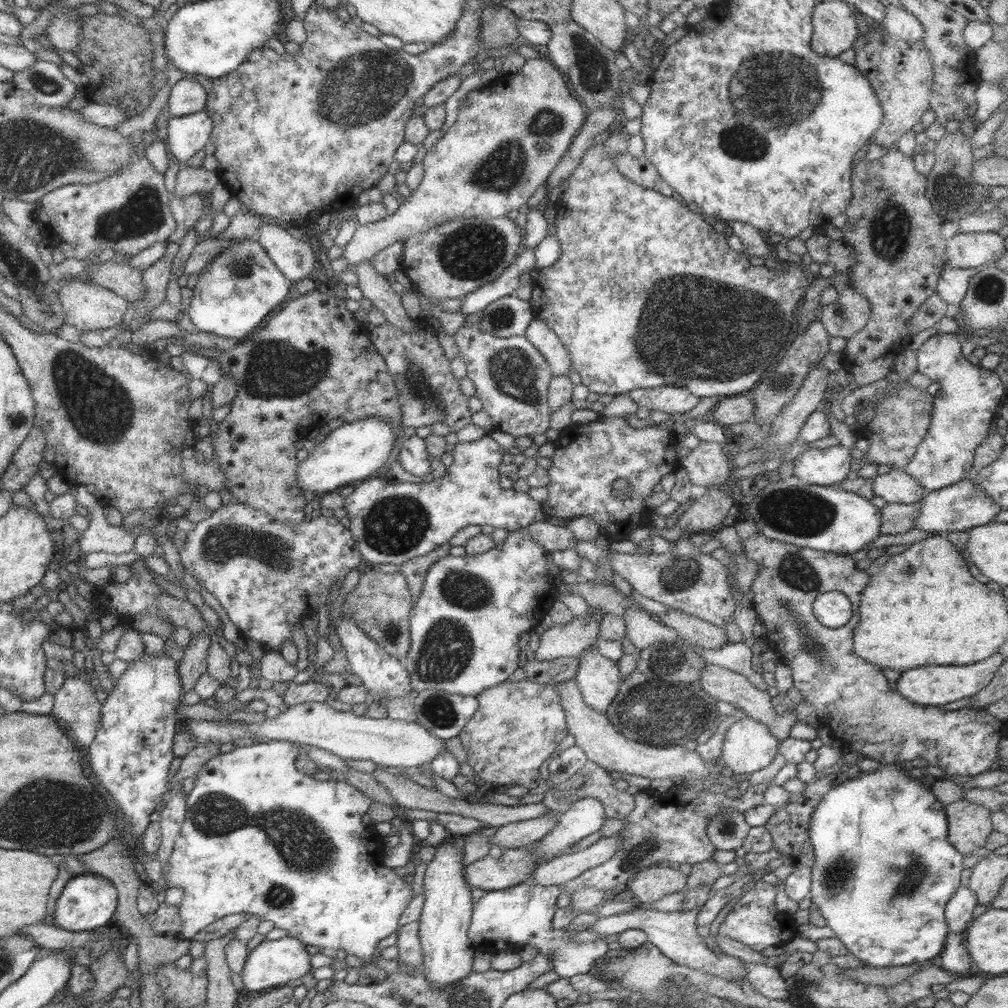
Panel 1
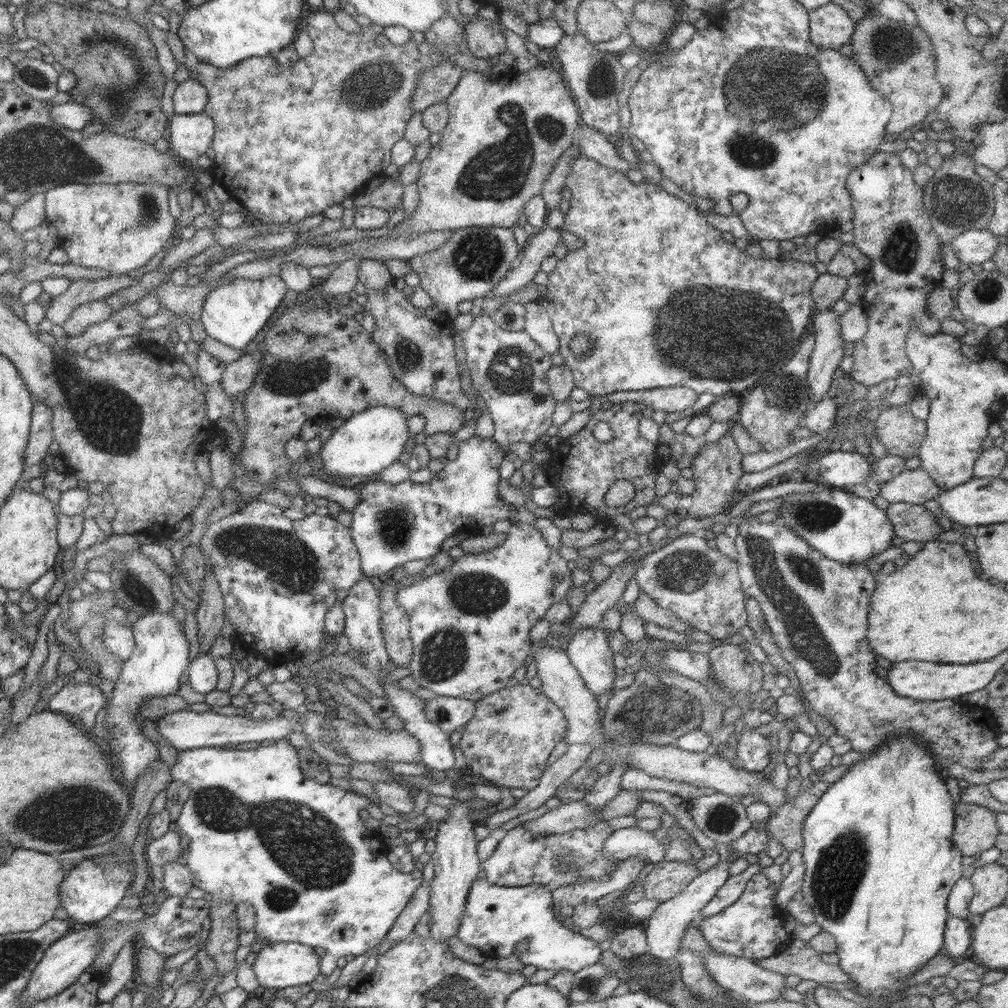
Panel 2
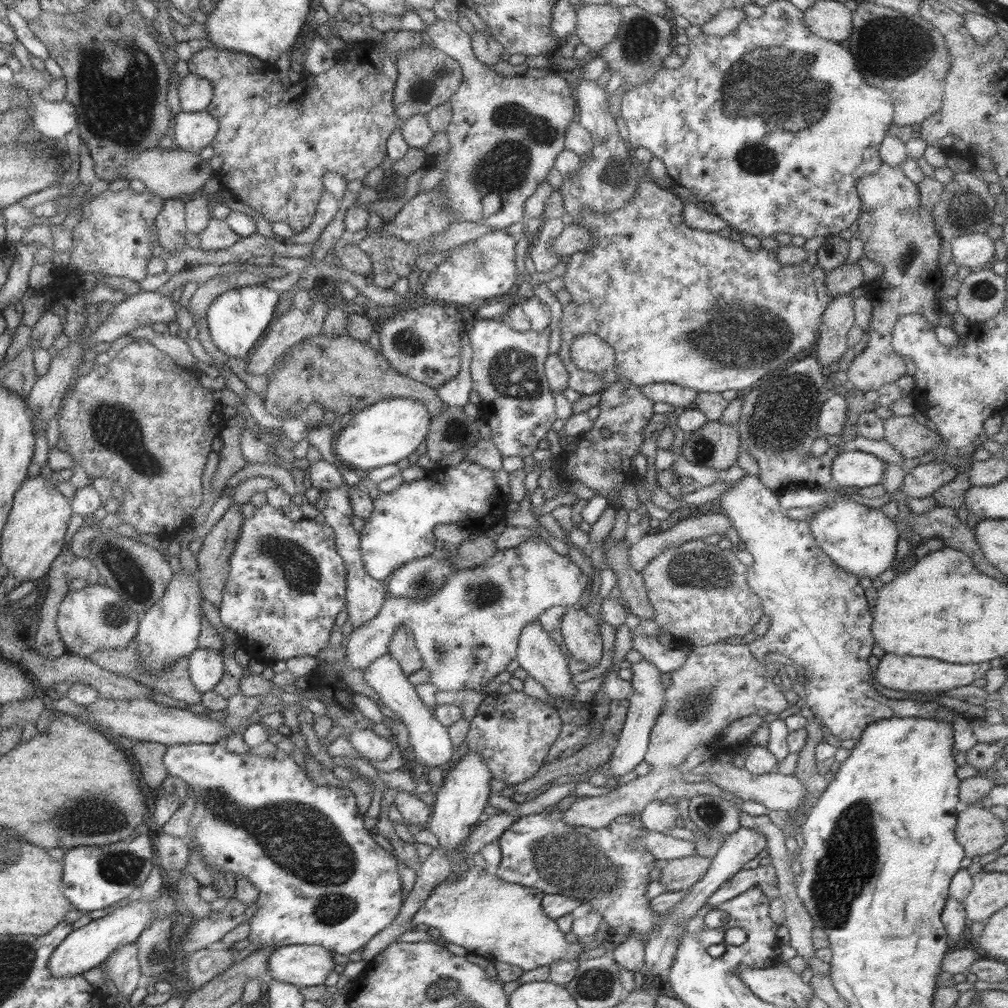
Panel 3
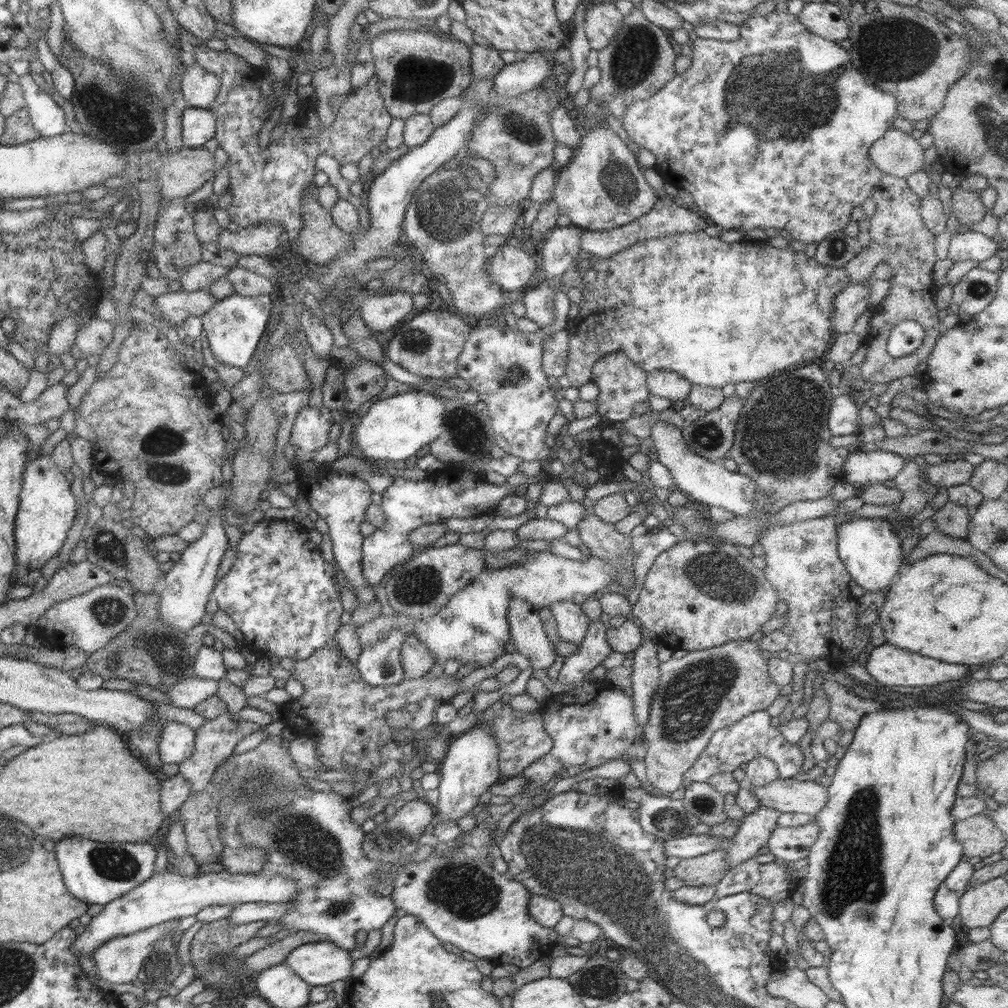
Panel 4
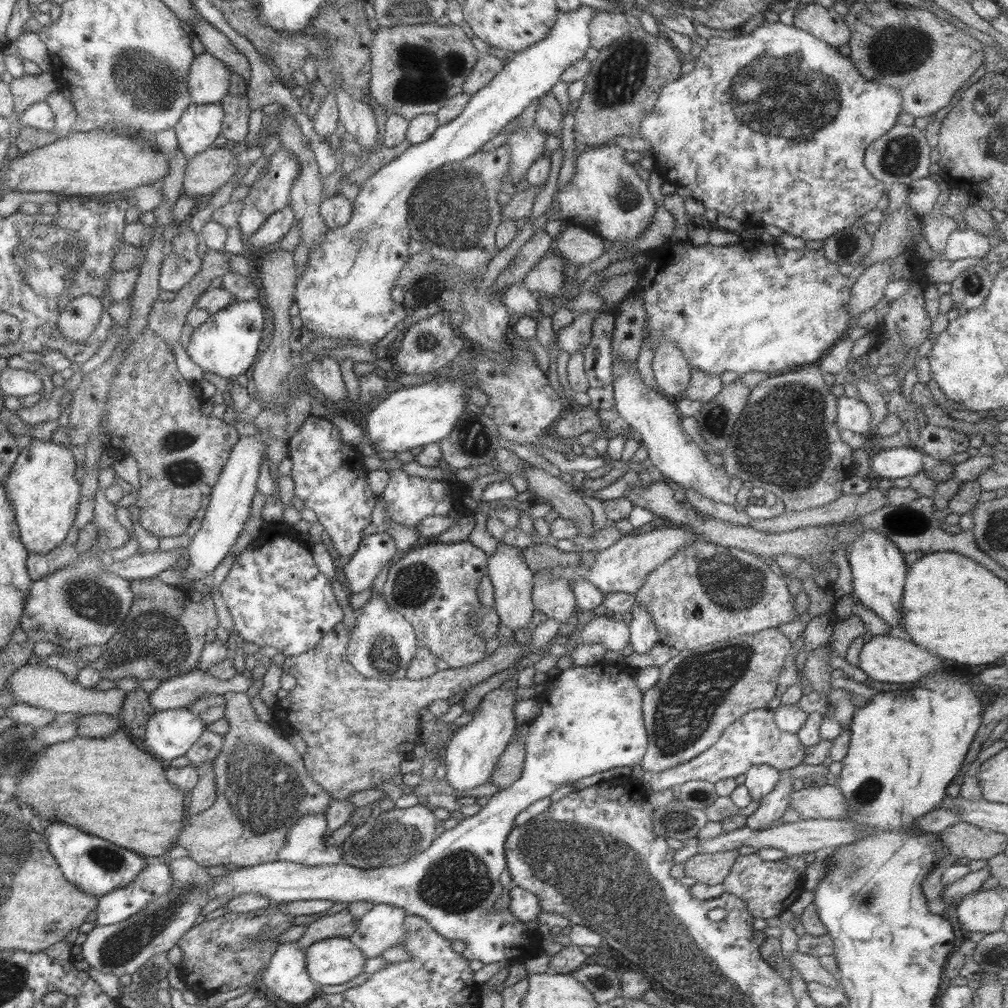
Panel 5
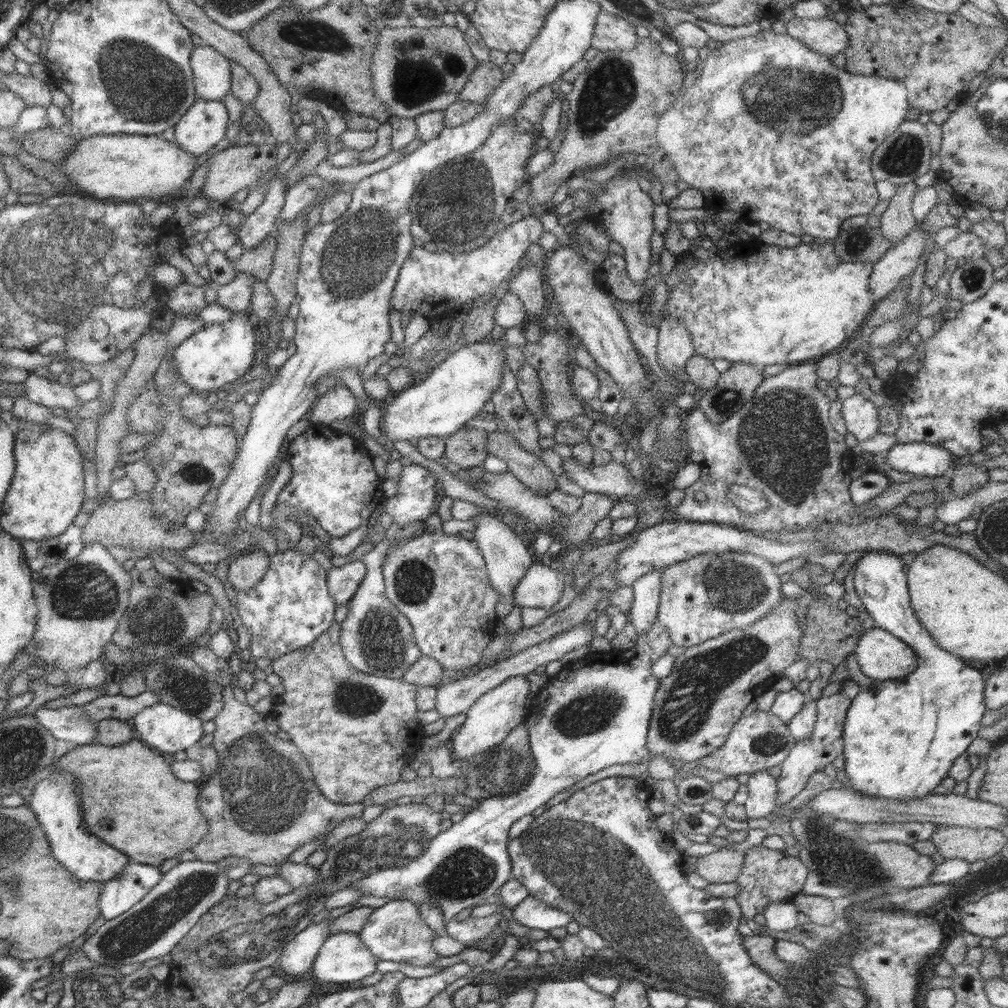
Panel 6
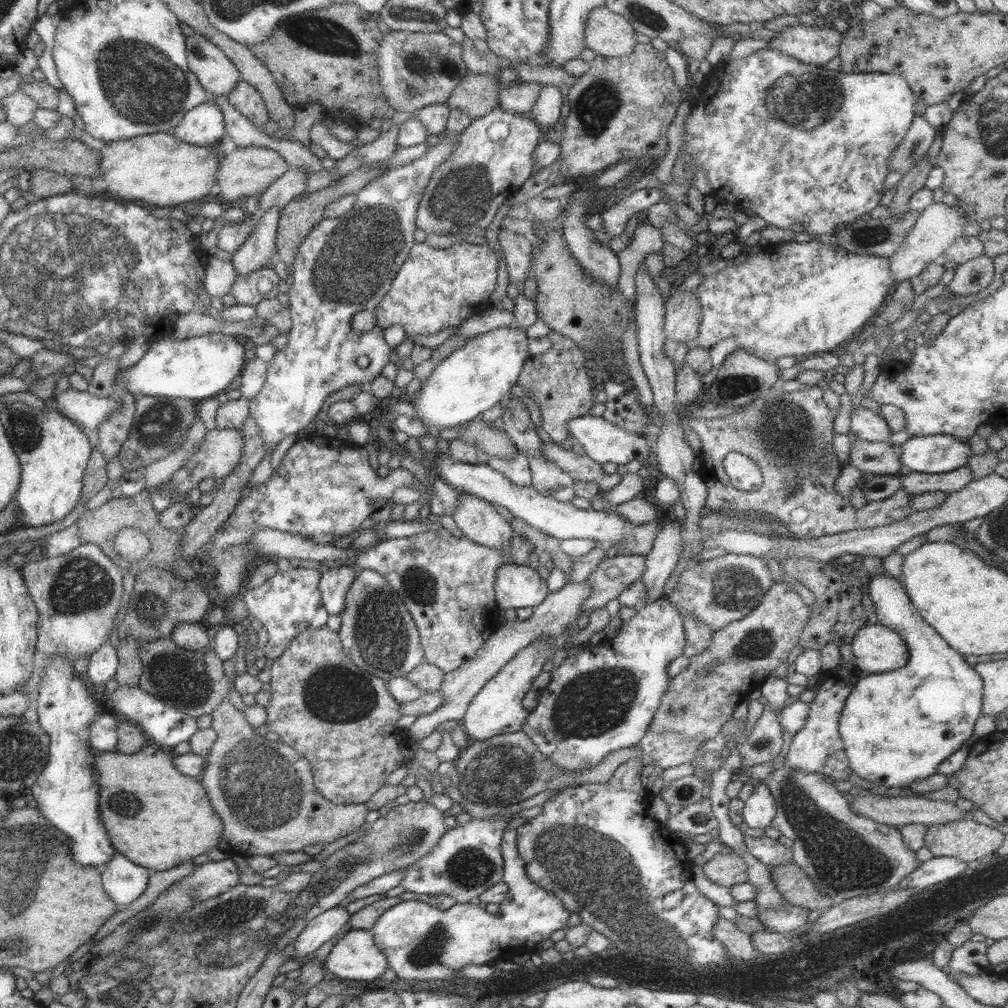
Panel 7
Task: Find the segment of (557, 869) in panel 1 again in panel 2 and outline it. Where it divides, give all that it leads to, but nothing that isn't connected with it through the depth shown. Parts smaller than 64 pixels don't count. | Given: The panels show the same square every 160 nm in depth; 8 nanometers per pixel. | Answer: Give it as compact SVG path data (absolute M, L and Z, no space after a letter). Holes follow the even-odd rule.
M623 827L611 831L605 839L601 852L607 860L625 861L632 857L645 857L651 864L663 861L665 848L649 832L633 827Z

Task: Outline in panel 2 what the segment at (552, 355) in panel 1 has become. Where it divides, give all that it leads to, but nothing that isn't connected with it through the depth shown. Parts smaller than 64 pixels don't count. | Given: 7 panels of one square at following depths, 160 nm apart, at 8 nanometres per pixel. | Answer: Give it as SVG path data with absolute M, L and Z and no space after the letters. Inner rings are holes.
M536 301L524 304L524 331L550 356L556 352L558 338L551 328L546 310Z

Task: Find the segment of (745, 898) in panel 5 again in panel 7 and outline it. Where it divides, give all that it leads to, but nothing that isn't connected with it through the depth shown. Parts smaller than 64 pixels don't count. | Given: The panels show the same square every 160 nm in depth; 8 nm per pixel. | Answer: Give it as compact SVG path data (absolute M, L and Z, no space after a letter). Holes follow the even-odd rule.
M764 834L761 837L745 835L742 837L747 853L765 865L768 870L773 870L779 864L791 864L793 862L790 848L785 848L783 844L779 844L777 839L765 837Z

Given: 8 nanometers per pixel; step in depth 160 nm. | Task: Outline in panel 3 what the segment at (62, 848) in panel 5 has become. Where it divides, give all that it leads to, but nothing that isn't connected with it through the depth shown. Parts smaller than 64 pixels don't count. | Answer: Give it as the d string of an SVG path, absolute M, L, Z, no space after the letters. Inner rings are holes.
M146 831L132 840L120 841L101 847L75 846L63 855L60 892L75 910L85 914L101 910L134 896L155 864L152 840Z

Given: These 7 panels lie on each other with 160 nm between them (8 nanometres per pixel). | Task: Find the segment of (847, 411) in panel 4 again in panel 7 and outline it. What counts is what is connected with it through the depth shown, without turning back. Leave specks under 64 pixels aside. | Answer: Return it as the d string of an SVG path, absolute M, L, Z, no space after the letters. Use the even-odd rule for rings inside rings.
M858 406L850 416L850 431L857 440L888 443L891 432L884 418L871 410Z

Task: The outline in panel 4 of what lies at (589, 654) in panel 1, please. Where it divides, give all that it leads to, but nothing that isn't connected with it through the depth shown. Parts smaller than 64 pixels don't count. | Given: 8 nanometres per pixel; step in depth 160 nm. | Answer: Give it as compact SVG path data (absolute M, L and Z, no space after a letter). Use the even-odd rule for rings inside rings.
M571 600L554 602L545 606L556 622L560 640L579 644L591 622L577 603Z

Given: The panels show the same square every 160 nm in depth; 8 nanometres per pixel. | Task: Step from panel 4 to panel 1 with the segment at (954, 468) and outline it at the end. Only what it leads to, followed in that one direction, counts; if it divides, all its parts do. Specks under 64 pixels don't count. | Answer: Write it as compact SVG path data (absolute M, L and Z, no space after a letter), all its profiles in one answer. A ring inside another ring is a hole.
M892 468L887 473L875 475L871 480L874 496L889 504L919 503L926 493L917 480L903 469Z

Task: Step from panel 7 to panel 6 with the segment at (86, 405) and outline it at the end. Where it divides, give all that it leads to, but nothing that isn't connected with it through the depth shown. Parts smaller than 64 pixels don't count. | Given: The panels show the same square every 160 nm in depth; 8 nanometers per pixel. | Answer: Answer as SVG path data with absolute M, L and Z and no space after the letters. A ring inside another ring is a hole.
M25 373L23 384L23 396L30 402L45 406L47 409L63 409L70 411L76 406L81 406L73 388L70 385L58 384L56 381L48 381L46 378Z

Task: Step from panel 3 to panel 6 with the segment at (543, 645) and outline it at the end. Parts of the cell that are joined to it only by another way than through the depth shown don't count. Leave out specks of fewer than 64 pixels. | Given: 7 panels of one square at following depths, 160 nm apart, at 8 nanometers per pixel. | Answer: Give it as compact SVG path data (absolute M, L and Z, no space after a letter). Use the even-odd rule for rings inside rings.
M487 510L483 514L475 514L472 520L475 523L472 539L476 542L477 548L481 551L484 558L489 582L497 590L498 594L502 596L503 601L512 603L513 587L524 575L526 568L535 562L535 558L527 551L527 545L523 543L519 533L514 531L511 526L499 522Z

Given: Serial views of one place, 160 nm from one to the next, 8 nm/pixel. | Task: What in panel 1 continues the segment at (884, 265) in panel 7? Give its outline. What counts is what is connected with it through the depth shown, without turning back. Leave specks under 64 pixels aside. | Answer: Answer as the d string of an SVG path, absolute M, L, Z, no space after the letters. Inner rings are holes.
M612 129L611 135L605 141L590 146L583 153L579 165L573 169L569 178L566 178L567 189L555 202L557 220L555 236L561 252L558 261L547 268L541 268L538 279L532 282L528 301L532 306L534 318L544 322L545 326L557 335L568 352L571 365L581 378L580 384L586 386L589 392L617 396L635 389L664 385L684 387L687 392L699 399L713 396L729 397L749 392L764 375L768 374L770 368L779 363L784 353L783 344L795 322L793 312L795 308L799 308L806 286L810 283L803 273L803 265L782 261L778 262L775 269L768 269L764 265L753 266L749 263L748 257L729 248L725 235L714 231L713 227L701 218L701 214L693 213L681 201L663 196L656 190L639 186L623 178L615 169L612 158L626 151L628 138L628 132L614 133Z

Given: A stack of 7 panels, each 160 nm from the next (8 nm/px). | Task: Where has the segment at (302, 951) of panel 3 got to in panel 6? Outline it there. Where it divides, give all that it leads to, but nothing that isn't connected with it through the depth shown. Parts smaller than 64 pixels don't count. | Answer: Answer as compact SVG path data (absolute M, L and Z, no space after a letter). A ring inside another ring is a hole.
M355 933L328 936L313 962L313 977L321 983L352 983L375 972L378 958Z

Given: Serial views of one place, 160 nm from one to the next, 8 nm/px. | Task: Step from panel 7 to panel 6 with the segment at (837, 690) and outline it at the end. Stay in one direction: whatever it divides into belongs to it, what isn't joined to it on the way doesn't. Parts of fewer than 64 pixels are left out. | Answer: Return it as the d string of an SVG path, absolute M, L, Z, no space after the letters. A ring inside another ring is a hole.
M839 691L835 695L817 698L816 719L810 733L801 740L796 740L793 748L779 765L779 777L776 779L776 806L786 808L789 802L810 779L814 772L819 772L837 756L844 747L842 726L850 700Z

